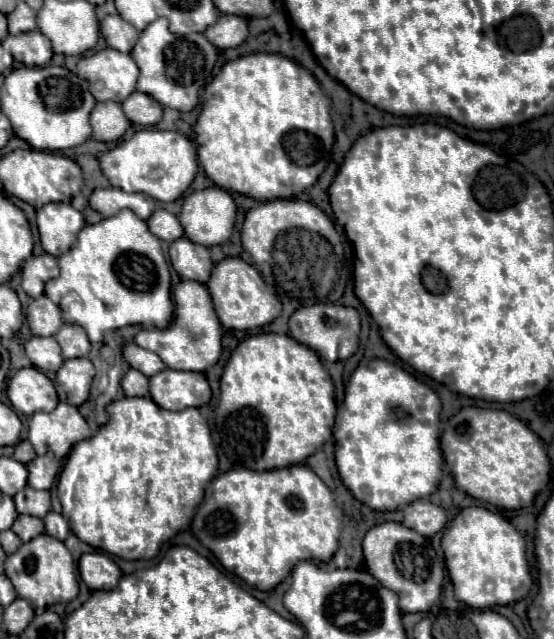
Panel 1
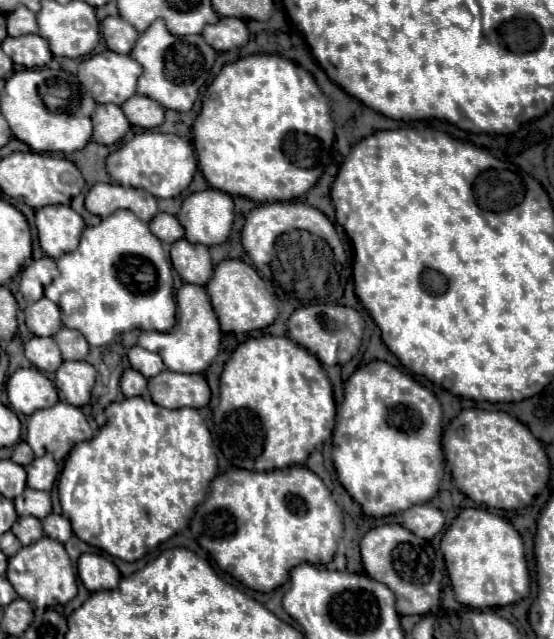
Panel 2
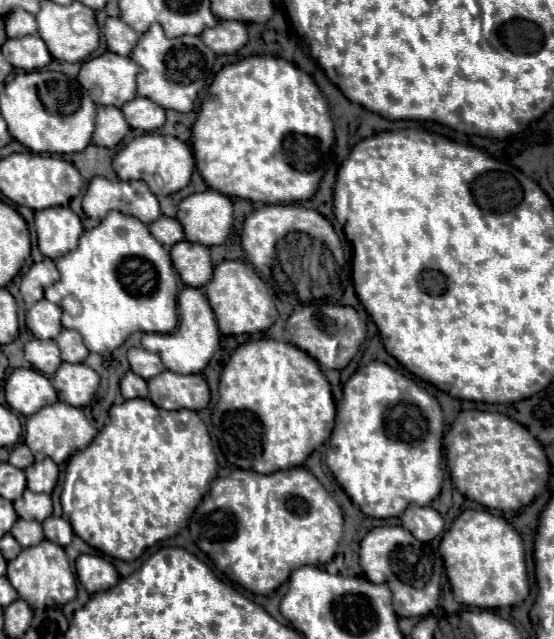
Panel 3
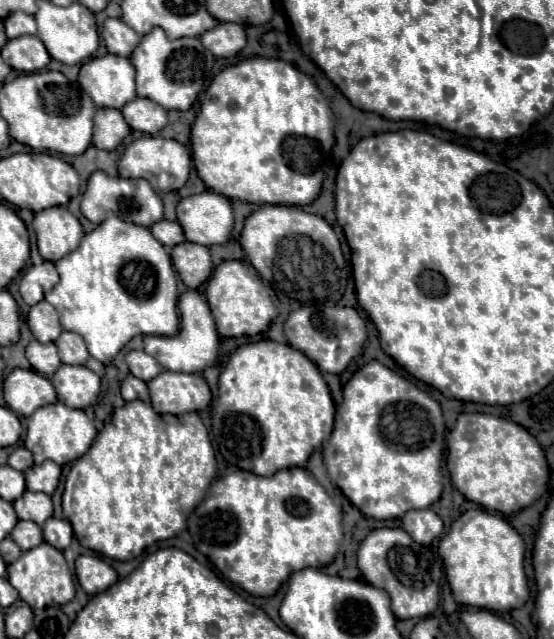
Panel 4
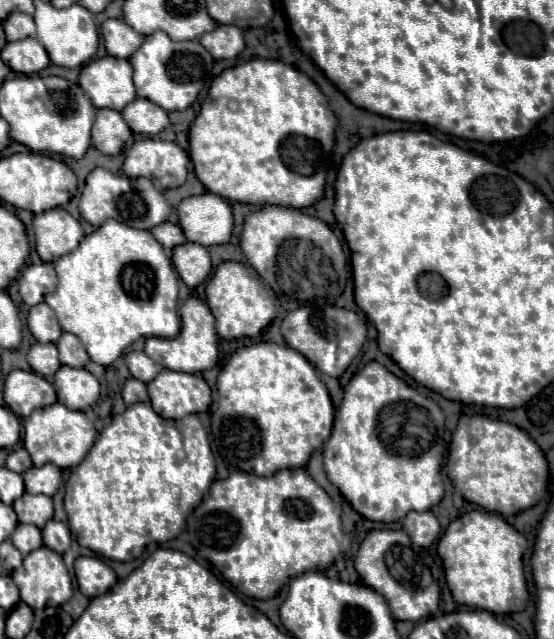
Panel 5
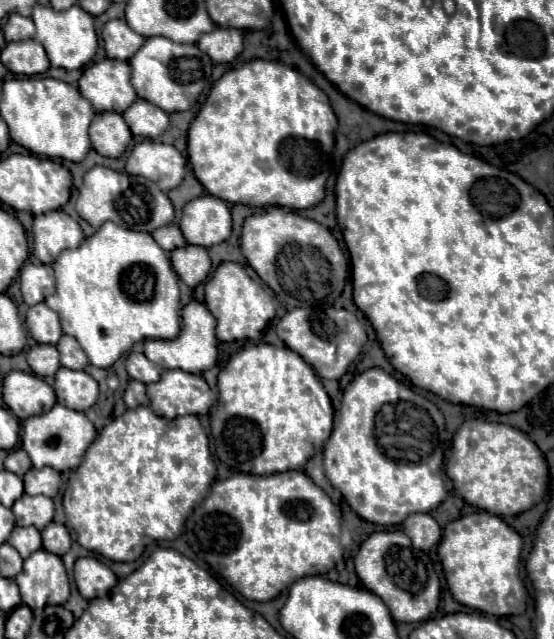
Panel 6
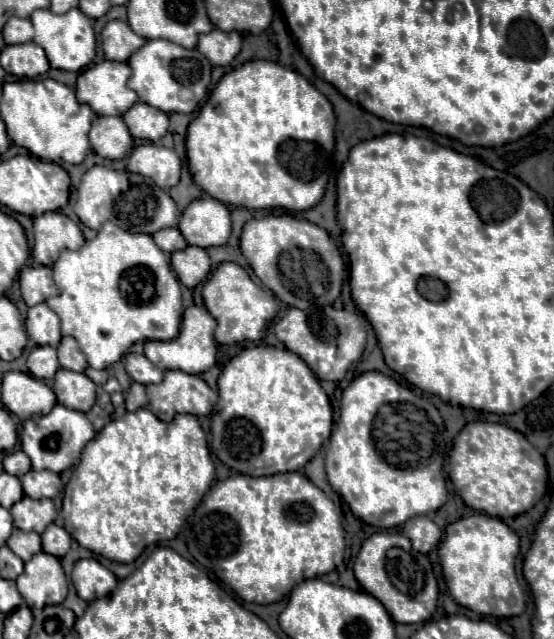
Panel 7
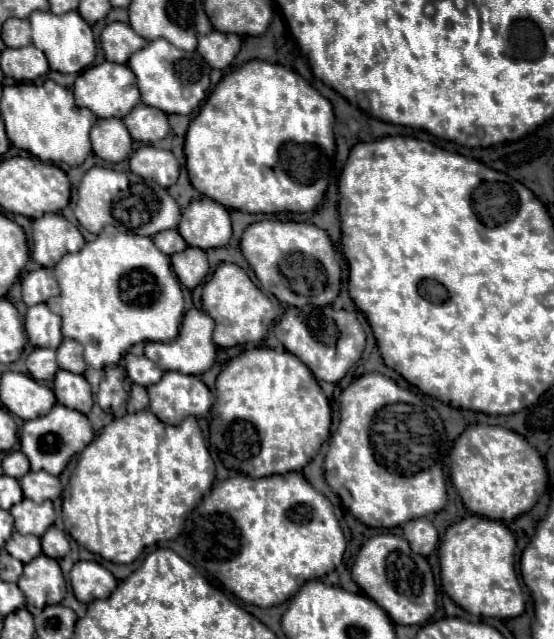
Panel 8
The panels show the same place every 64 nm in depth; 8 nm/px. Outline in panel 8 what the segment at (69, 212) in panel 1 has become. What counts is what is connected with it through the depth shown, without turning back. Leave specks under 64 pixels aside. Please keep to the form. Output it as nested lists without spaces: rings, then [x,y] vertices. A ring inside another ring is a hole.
[[[44,214],[42,218],[34,220],[32,236],[32,260],[44,268],[54,268],[64,254],[78,252],[86,244],[80,230],[62,214]]]

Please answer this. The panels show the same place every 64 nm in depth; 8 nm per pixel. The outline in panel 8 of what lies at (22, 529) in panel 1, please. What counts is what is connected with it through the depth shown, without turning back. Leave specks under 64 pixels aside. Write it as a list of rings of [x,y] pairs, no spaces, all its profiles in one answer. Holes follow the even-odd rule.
[[[18,532],[12,534],[12,538],[10,538],[8,544],[4,546],[4,550],[6,550],[12,558],[20,560],[22,564],[28,564],[32,558],[36,558],[36,556],[42,554],[42,552],[40,552],[40,538],[36,538],[36,536],[22,536],[22,534],[18,534]]]

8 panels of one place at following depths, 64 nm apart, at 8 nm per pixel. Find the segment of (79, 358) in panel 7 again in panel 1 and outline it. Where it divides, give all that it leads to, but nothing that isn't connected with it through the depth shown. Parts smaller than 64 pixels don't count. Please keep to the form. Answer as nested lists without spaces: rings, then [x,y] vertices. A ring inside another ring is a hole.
[[[64,324],[54,338],[58,340],[58,344],[62,348],[62,356],[66,360],[68,358],[80,358],[80,356],[86,356],[90,352],[90,340],[80,326]]]

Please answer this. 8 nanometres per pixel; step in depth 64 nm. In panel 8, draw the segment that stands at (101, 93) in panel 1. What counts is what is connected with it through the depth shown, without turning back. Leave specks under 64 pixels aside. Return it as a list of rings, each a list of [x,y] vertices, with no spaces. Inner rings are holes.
[[[102,62],[98,66],[92,66],[92,68],[84,70],[76,78],[76,82],[72,86],[72,92],[74,92],[78,108],[88,108],[98,118],[124,118],[140,102],[140,92],[138,90],[126,90],[134,84],[136,84],[136,76],[128,66],[114,64],[114,62]]]

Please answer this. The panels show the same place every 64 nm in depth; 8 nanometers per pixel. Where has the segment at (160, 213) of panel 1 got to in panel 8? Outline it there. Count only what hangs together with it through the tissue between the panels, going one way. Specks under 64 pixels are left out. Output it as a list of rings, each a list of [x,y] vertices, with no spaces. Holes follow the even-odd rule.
[[[168,230],[168,232],[160,232],[156,234],[154,238],[154,244],[164,252],[164,254],[176,254],[176,252],[182,252],[188,244],[184,244],[184,238],[176,232],[176,230]]]

